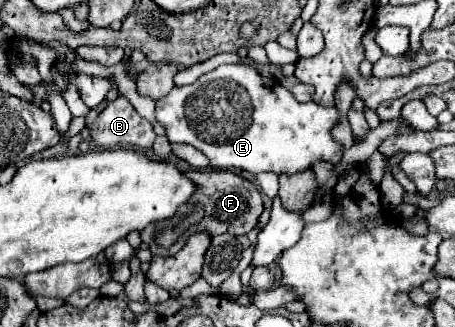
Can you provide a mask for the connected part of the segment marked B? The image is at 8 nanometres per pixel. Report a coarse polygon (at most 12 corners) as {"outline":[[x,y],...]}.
{"outline":[[122,95],[88,131],[98,147],[150,151],[152,123]]}

